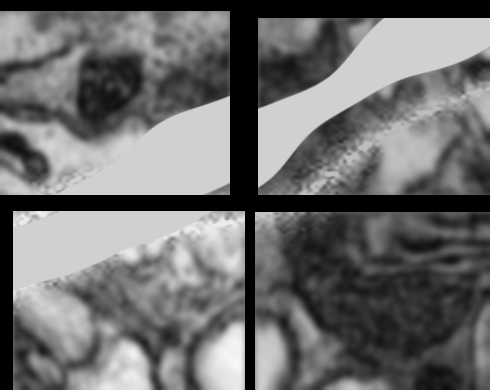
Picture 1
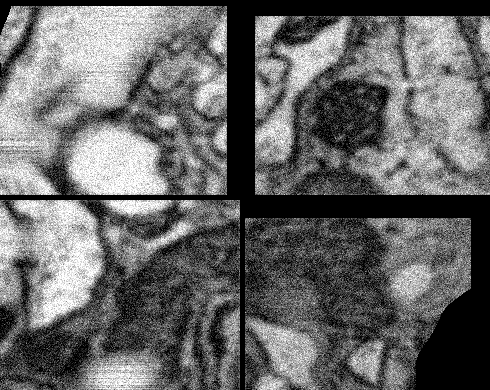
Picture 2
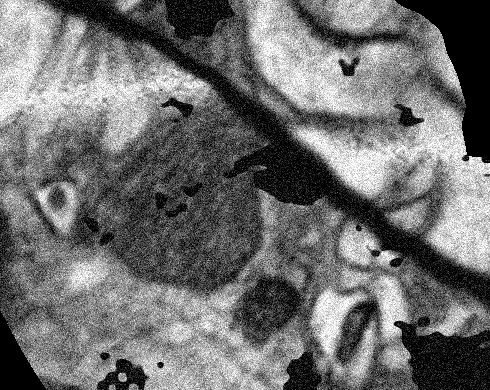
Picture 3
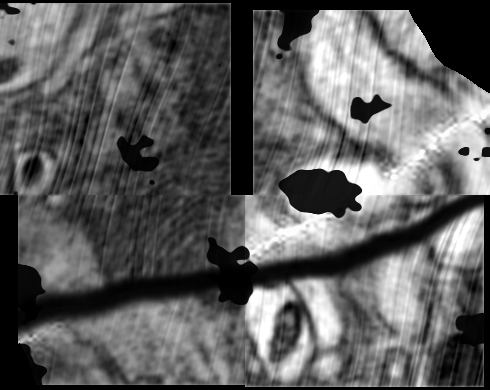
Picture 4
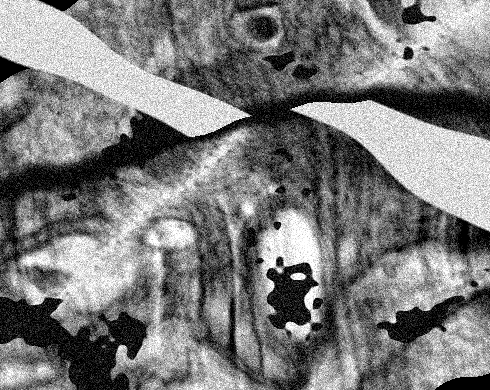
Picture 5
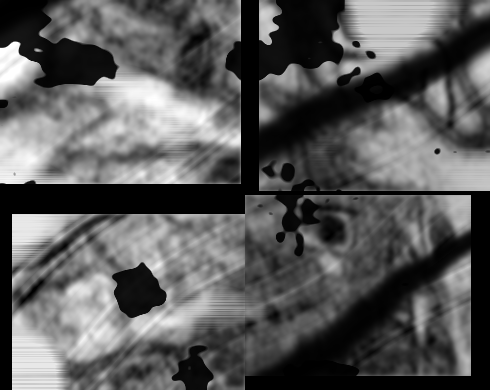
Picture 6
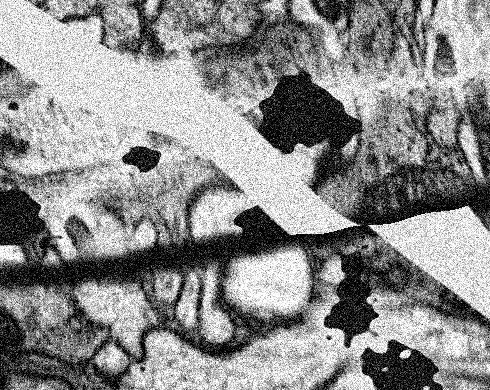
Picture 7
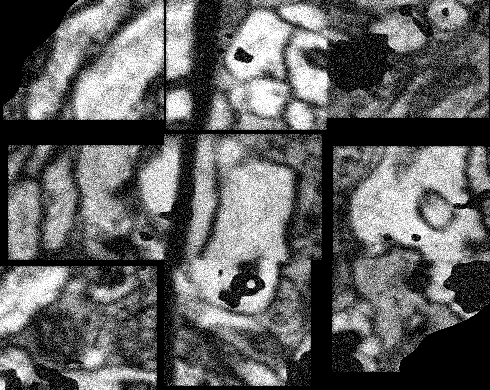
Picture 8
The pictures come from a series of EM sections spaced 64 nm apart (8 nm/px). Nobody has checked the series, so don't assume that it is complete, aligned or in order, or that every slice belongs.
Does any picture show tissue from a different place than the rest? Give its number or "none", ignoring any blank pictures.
none

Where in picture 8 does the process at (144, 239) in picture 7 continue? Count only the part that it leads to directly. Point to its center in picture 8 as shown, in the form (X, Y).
(298, 118)

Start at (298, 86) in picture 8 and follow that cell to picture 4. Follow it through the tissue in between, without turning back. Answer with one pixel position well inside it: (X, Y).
(280, 334)

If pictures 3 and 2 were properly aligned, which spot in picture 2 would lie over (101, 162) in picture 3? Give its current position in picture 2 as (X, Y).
(321, 347)

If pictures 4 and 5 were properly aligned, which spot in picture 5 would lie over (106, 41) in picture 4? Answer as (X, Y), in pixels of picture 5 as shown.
(438, 67)

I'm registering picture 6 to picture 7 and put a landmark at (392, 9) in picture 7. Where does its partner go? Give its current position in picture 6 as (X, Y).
(390, 216)

